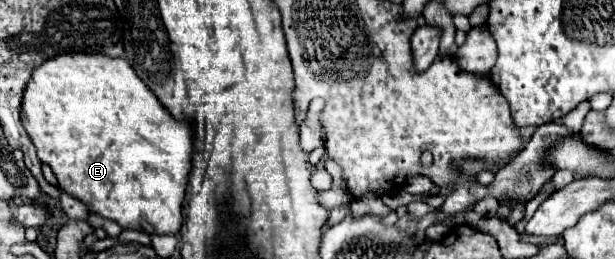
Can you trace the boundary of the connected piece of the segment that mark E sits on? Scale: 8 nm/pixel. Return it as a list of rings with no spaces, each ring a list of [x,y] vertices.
[[[63,54],[57,58],[51,58],[49,62],[41,64],[37,70],[33,70],[31,82],[25,88],[23,94],[23,106],[21,106],[21,122],[25,124],[27,134],[31,136],[35,148],[37,148],[37,156],[43,164],[49,164],[53,174],[57,176],[59,188],[65,190],[67,194],[79,198],[89,212],[95,212],[103,218],[109,218],[113,222],[117,222],[123,230],[143,230],[147,234],[171,234],[177,236],[179,228],[181,228],[181,198],[185,196],[185,188],[187,188],[187,176],[191,170],[191,126],[185,120],[177,120],[169,114],[169,110],[165,110],[165,106],[161,106],[161,102],[157,102],[155,94],[145,86],[145,82],[141,82],[141,78],[137,78],[135,70],[129,66],[129,62],[125,58],[109,58],[103,54]]]

